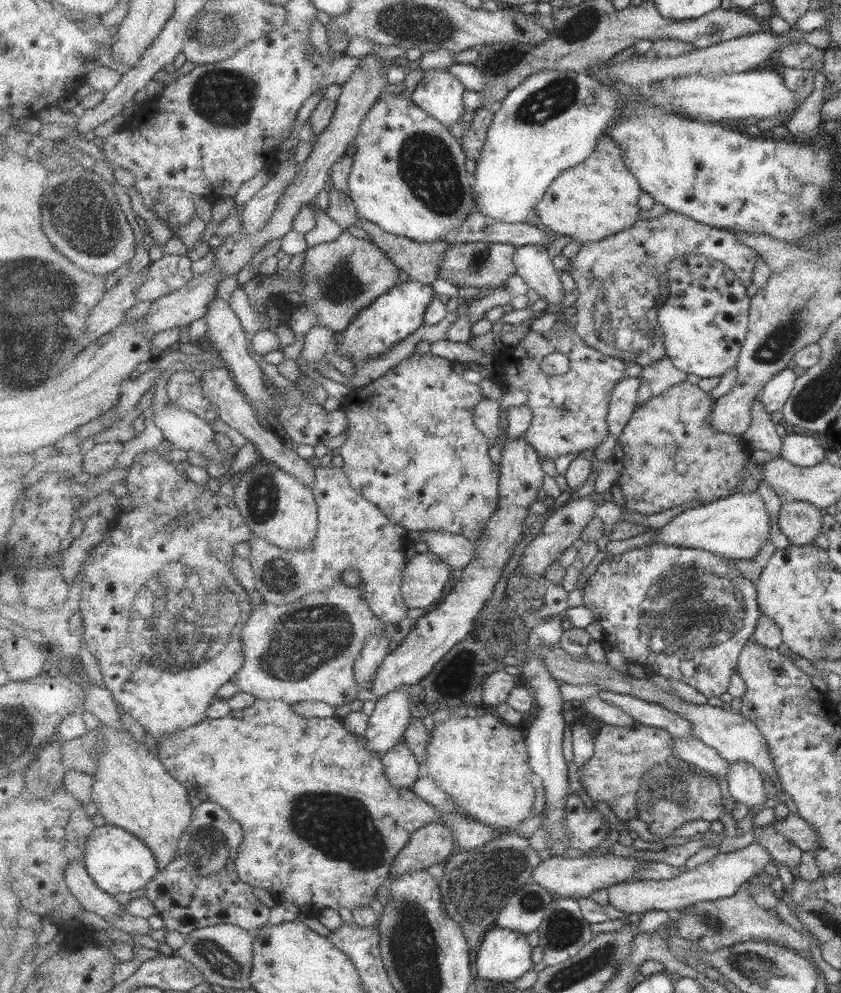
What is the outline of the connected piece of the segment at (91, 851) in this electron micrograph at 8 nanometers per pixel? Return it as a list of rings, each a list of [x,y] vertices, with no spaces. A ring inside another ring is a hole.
[[[115,825],[97,827],[89,837],[84,850],[88,873],[97,886],[107,894],[129,894],[147,886],[160,873],[156,854],[136,835]]]

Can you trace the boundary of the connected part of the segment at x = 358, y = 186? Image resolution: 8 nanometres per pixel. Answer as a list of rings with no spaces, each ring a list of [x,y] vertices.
[[[387,89],[363,119],[352,155],[354,165],[349,175],[349,197],[360,217],[381,226],[389,234],[404,236],[421,244],[445,241],[449,232],[463,226],[465,220],[477,211],[473,177],[465,168],[468,157],[464,147],[442,122],[417,106],[412,97],[404,98]]]

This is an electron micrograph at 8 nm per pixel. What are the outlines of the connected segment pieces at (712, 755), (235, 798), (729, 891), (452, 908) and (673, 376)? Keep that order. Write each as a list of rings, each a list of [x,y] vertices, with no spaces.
[[[697,738],[673,739],[673,751],[679,758],[701,772],[728,778],[726,774],[729,772],[730,763],[723,760],[717,750],[710,748]]]
[[[255,700],[248,708],[239,711],[232,711],[225,718],[205,719],[199,726],[191,726],[189,730],[183,730],[179,734],[171,734],[169,738],[161,738],[156,741],[155,749],[165,768],[183,783],[186,787],[207,792],[208,801],[215,802],[223,807],[243,827],[245,838],[240,846],[240,853],[236,860],[236,870],[240,878],[251,886],[263,888],[281,903],[297,908],[305,916],[318,917],[325,908],[349,908],[354,906],[369,906],[376,908],[378,902],[378,890],[380,886],[389,882],[388,876],[392,869],[397,853],[403,850],[412,836],[422,828],[434,822],[443,823],[441,812],[433,806],[429,806],[419,795],[413,794],[406,788],[393,786],[385,776],[381,756],[369,752],[365,736],[359,737],[345,730],[342,718],[339,717],[309,717],[303,718],[295,714],[293,706],[279,700]]]
[[[756,840],[747,847],[732,852],[719,853],[693,869],[685,870],[673,880],[644,880],[610,886],[608,902],[619,911],[641,914],[653,910],[664,910],[673,914],[703,901],[715,901],[733,896],[743,885],[750,884],[773,858],[767,849]]]
[[[509,832],[472,851],[463,850],[458,855],[449,856],[444,862],[444,873],[438,879],[441,900],[446,915],[463,928],[467,945],[471,948],[469,953],[471,953],[473,974],[478,974],[477,971],[475,972],[478,952],[474,946],[482,945],[484,936],[496,925],[496,920],[500,917],[501,911],[509,904],[513,895],[517,894],[517,891],[526,884],[533,882],[533,871],[543,862],[545,857],[545,853],[540,853],[530,845],[529,839],[523,839],[515,832]]]
[[[663,357],[655,364],[643,367],[639,375],[642,380],[637,407],[650,398],[663,394],[672,386],[687,380],[687,373],[679,370],[669,357]]]

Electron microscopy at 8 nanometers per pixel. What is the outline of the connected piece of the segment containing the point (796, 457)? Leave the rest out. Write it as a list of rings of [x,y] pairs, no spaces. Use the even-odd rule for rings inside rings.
[[[799,434],[785,435],[780,457],[793,463],[793,466],[810,468],[823,462],[823,450],[815,444],[815,440]]]

